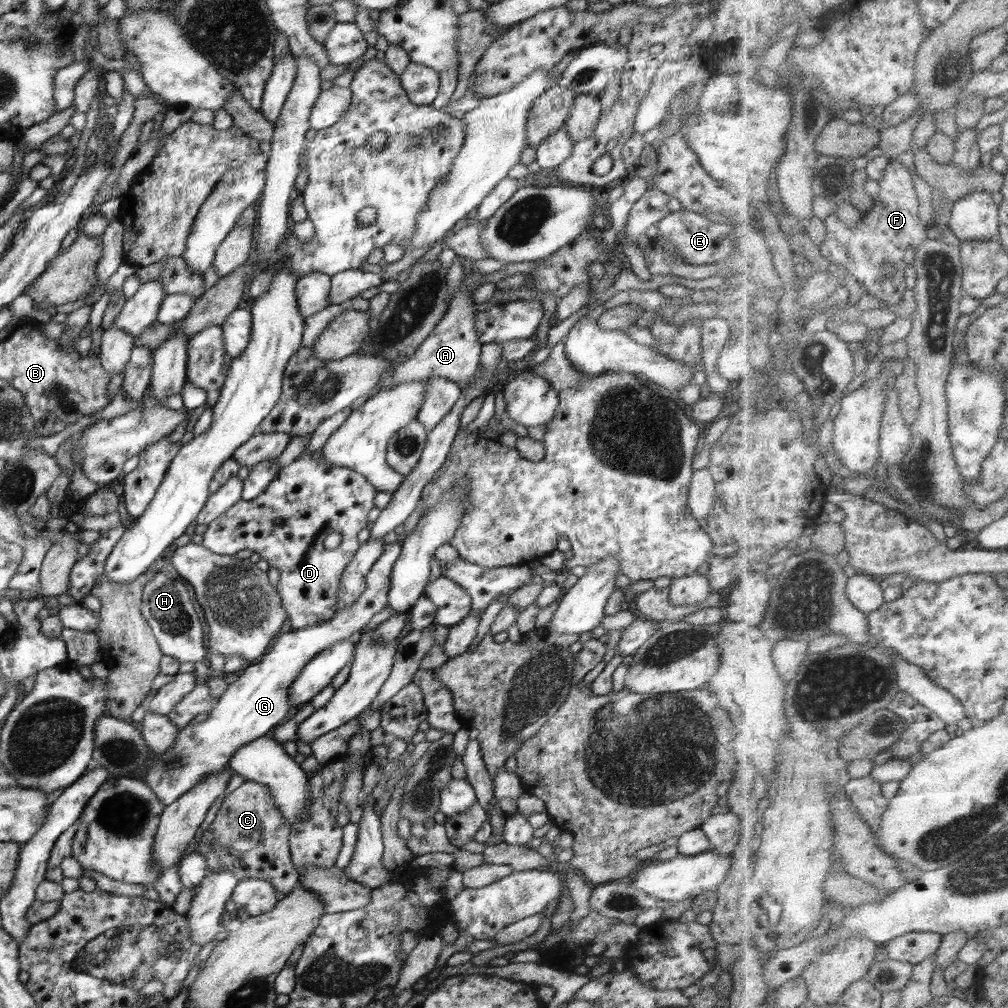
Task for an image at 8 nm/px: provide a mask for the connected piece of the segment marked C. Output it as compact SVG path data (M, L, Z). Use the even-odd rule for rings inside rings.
M248 780L224 798L216 819L202 832L193 852L206 857L209 870L228 869L238 880L260 878L270 882L278 892L288 894L300 888L301 877L291 861L291 828L270 798L270 790Z

